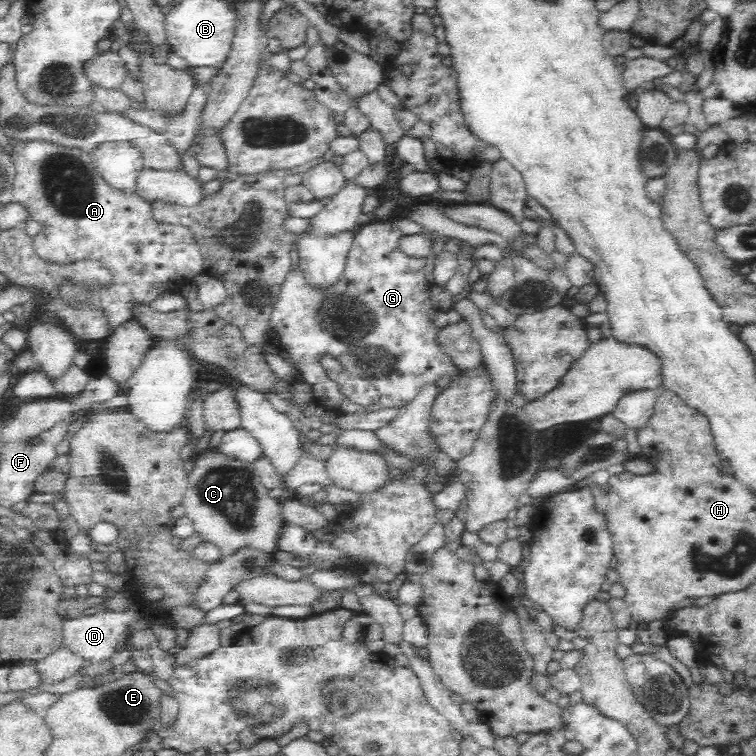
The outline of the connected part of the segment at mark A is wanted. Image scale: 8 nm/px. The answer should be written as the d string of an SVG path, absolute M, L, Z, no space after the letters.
M42 140L18 141L14 144L11 159L15 166L13 201L25 206L31 220L41 224L43 228L37 236L31 238L33 251L44 262L61 266L80 260L95 260L112 277L110 284L100 286L91 282L62 282L53 296L66 306L91 306L99 310L106 318L108 326L113 328L131 319L134 308L149 306L163 292L178 292L186 285L193 285L193 279L205 272L204 257L188 228L154 219L153 201L144 200L135 192L129 193L109 185L92 166L89 153Z

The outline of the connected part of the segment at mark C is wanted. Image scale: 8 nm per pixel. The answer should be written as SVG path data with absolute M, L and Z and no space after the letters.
M210 448L196 455L188 478L189 486L181 503L185 516L192 520L195 534L214 545L221 558L246 547L270 554L278 550L277 535L284 524L278 500L268 496L254 463L226 458Z

